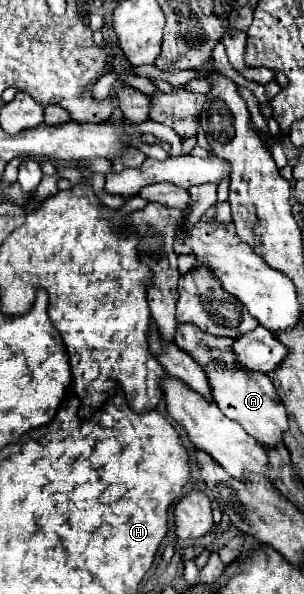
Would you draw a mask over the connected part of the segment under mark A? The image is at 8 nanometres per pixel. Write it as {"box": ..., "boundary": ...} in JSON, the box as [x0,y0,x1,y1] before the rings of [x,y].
{"box":[206,367,288,449],"boundary":[[[214,367],[214,371],[206,371],[206,377],[210,379],[210,387],[214,387],[214,403],[228,419],[240,423],[248,435],[256,437],[268,449],[276,449],[278,443],[284,441],[284,431],[288,431],[288,415],[278,399],[278,393],[274,391],[272,379],[266,373],[252,371],[246,375],[242,367],[238,367],[238,371],[222,371],[222,367]]]}

